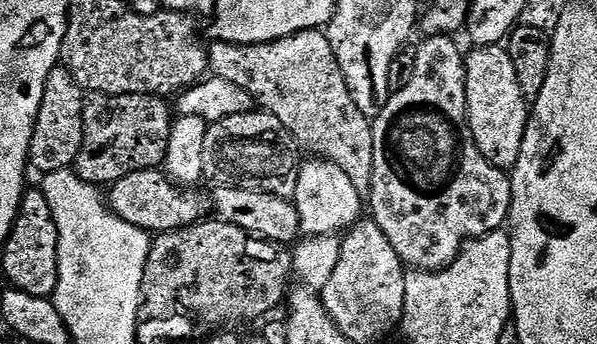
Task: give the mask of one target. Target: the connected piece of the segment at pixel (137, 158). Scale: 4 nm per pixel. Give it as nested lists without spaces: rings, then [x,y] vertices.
[[[98,91],[86,94],[85,108],[83,109],[83,129],[85,136],[83,137],[83,145],[81,152],[75,164],[75,173],[81,178],[82,183],[92,183],[94,185],[112,185],[118,183],[123,177],[127,177],[131,173],[139,173],[140,171],[152,171],[160,168],[166,162],[168,153],[168,142],[171,141],[172,127],[175,120],[174,112],[169,112],[169,107],[164,98],[160,95],[108,95],[107,93],[99,93]]]

